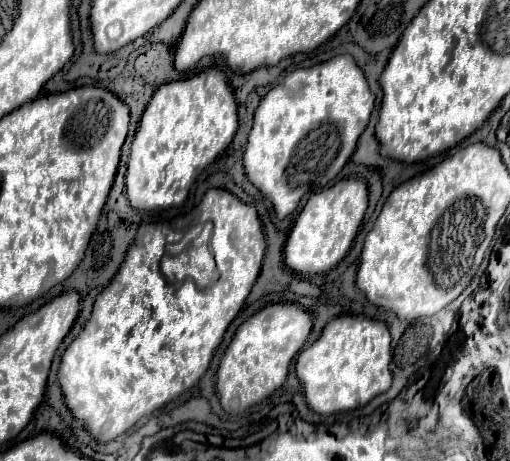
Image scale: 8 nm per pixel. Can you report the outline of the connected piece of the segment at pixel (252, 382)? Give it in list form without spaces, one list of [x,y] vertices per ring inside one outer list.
[[[271,304],[247,318],[235,332],[217,370],[217,394],[227,414],[239,414],[271,396],[287,380],[291,360],[305,346],[313,318],[299,304]]]

